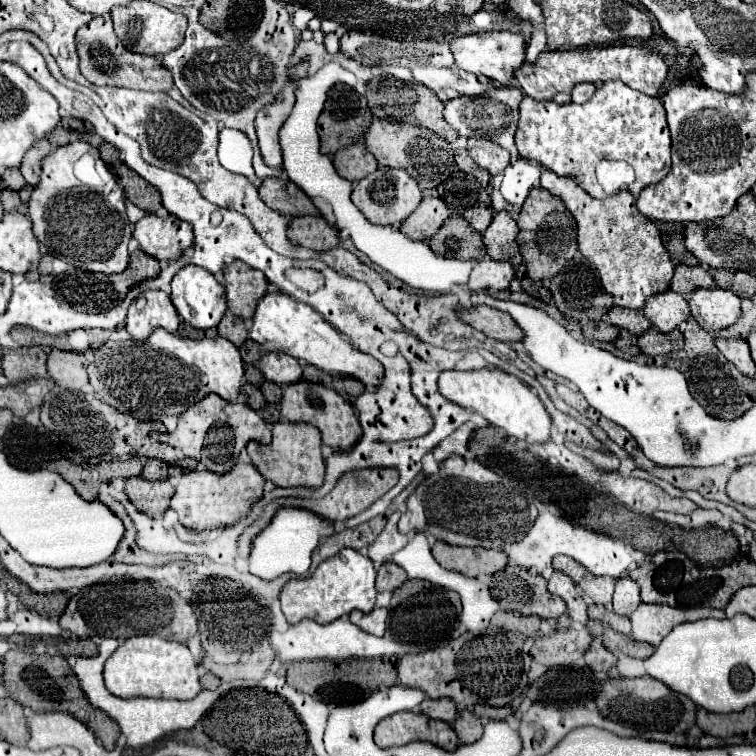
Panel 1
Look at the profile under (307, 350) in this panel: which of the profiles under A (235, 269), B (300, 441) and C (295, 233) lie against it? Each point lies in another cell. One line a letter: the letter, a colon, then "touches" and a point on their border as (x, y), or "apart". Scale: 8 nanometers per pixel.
A: touches (257, 304)
B: apart
C: apart

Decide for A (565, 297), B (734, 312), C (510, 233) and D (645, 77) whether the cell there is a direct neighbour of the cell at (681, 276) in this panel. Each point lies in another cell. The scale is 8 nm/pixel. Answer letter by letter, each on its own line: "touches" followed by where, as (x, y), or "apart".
A: apart
B: touches (700, 288)
C: apart
D: apart

